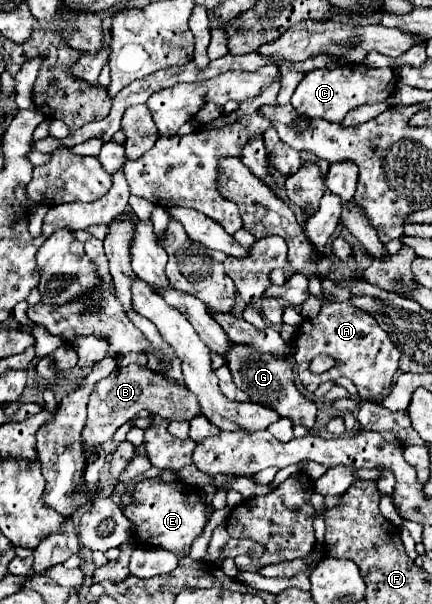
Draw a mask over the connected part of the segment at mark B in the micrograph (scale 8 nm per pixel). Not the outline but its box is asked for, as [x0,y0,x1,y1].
[82,364,200,464]

